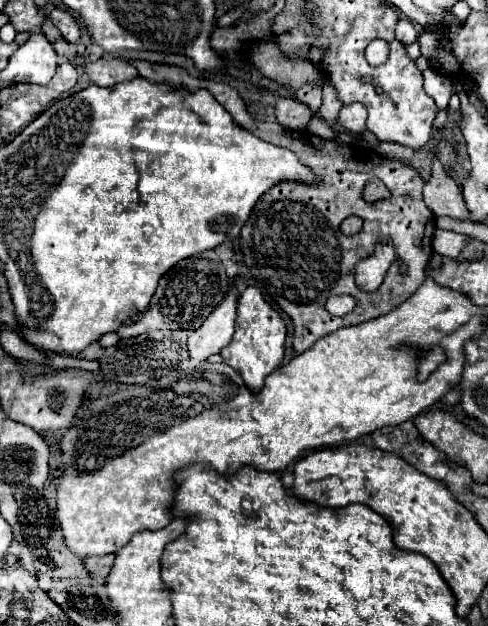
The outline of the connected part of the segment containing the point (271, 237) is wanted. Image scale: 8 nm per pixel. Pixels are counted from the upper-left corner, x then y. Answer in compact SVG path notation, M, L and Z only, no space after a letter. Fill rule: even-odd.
M151 62L133 64L139 70L139 76L151 82L163 82L173 88L185 88L187 92L197 92L201 88L209 90L231 114L233 122L257 138L289 148L297 152L301 164L309 166L319 182L291 182L283 180L269 188L261 202L255 204L249 220L241 228L239 242L243 252L243 262L265 288L265 292L279 304L283 312L293 320L293 350L301 354L321 336L335 332L343 326L361 324L381 314L391 312L399 304L403 304L425 280L425 268L431 260L431 240L435 232L435 214L423 202L423 178L411 166L401 160L385 158L361 144L343 144L337 140L323 140L311 132L299 132L279 126L277 122L257 120L245 110L245 102L239 92L225 82L215 82L209 78L193 78L185 70L177 66L163 66ZM379 178L389 188L391 196L379 200L375 204L367 204L363 200L363 186L371 180ZM347 216L359 216L363 220L363 228L355 236L345 236L341 232L341 222ZM391 238L399 256L399 262L407 264L407 276L401 276L399 262L391 266L385 276L381 288L373 294L361 292L355 286L353 268L357 260L369 256L375 248L375 242ZM333 294L349 294L357 300L355 312L337 318L331 316L325 308L325 302Z

